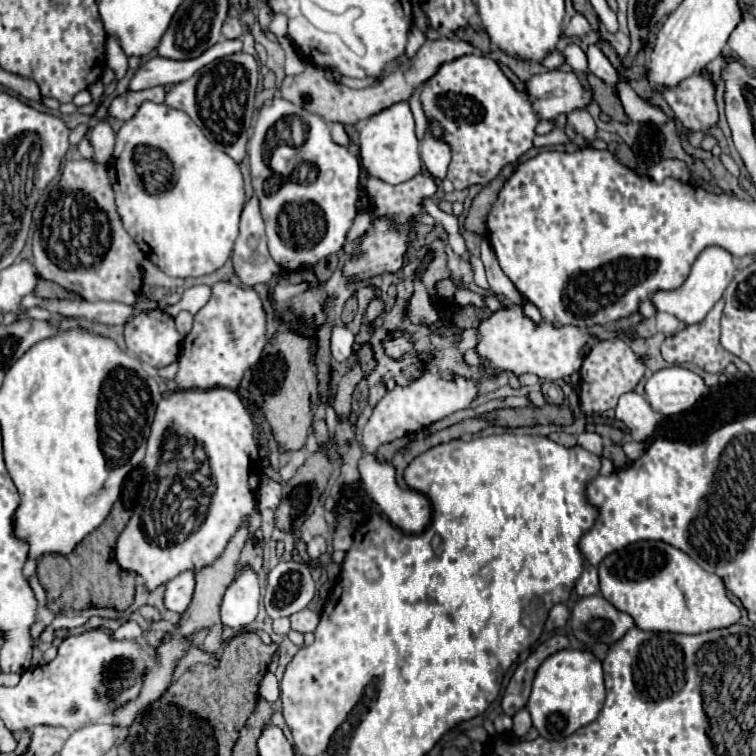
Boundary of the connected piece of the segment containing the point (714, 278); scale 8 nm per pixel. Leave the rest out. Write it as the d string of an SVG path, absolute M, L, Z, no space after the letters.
M709 246L693 262L691 272L689 272L689 278L677 290L653 294L653 304L655 304L657 312L673 314L681 322L685 322L685 324L697 324L721 300L721 296L723 296L727 284L733 280L735 272L737 272L735 260L733 260L733 256L727 250L721 248L721 246Z

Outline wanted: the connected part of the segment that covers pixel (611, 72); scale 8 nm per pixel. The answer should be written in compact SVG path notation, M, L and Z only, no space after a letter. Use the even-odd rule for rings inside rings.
M591 44L591 46L585 50L585 54L587 54L589 70L591 70L595 76L599 76L601 80L605 80L607 84L613 84L613 86L615 86L615 82L617 82L621 76L619 76L619 72L611 66L611 62L605 58L605 54L601 52L601 48L595 46L595 44Z

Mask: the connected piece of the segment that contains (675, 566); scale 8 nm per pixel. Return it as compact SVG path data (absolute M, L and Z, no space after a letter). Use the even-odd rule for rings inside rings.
M635 542L609 554L599 564L599 582L601 596L617 610L627 612L641 630L701 634L729 628L741 618L741 610L727 598L723 580L665 542Z

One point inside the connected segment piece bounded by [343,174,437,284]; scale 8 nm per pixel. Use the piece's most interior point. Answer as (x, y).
(382, 249)

